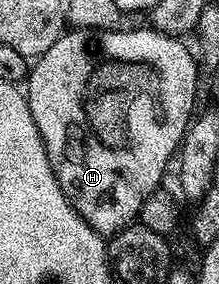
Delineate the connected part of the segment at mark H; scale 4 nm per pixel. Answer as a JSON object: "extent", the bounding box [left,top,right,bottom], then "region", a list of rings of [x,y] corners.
{"extent":[25,29,200,237],"region":[[[71,29],[68,30],[63,36],[57,41],[53,41],[53,49],[49,49],[45,54],[38,56],[30,64],[29,74],[25,80],[25,94],[27,96],[27,104],[29,105],[29,113],[33,113],[33,121],[37,125],[37,129],[41,133],[43,138],[43,144],[45,145],[45,153],[49,157],[49,165],[53,169],[53,173],[57,177],[57,181],[61,185],[61,189],[65,193],[65,197],[73,205],[75,210],[83,220],[97,232],[97,234],[110,237],[118,233],[119,231],[125,230],[126,227],[132,226],[138,220],[139,210],[141,205],[145,205],[145,197],[149,197],[149,193],[160,190],[161,184],[159,183],[163,179],[163,174],[167,171],[167,162],[174,160],[176,158],[177,152],[180,145],[183,143],[183,138],[187,132],[187,126],[190,125],[193,116],[196,114],[197,106],[195,107],[195,94],[199,91],[199,67],[200,64],[197,62],[195,64],[195,59],[191,56],[191,51],[189,48],[183,44],[184,40],[182,38],[166,35],[163,31],[156,31],[154,29],[140,29],[137,31],[85,31],[82,29]]]}

